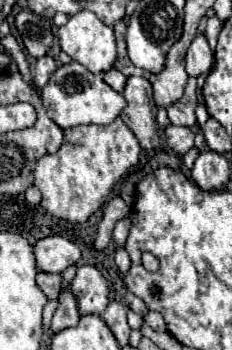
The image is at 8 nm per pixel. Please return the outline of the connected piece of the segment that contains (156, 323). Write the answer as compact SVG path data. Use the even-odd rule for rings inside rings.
M148 312L148 314L144 316L144 322L146 322L152 330L156 330L156 332L166 332L164 318L162 318L158 312Z

